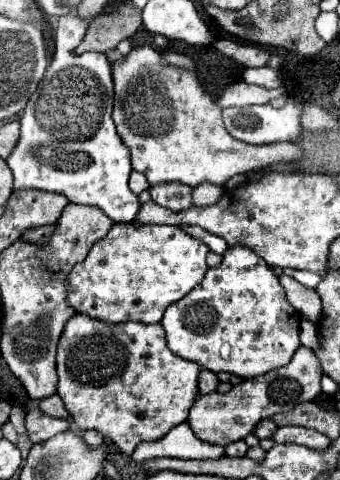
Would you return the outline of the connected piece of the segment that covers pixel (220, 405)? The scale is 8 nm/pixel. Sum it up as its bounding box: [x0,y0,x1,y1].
[187,347,323,447]

